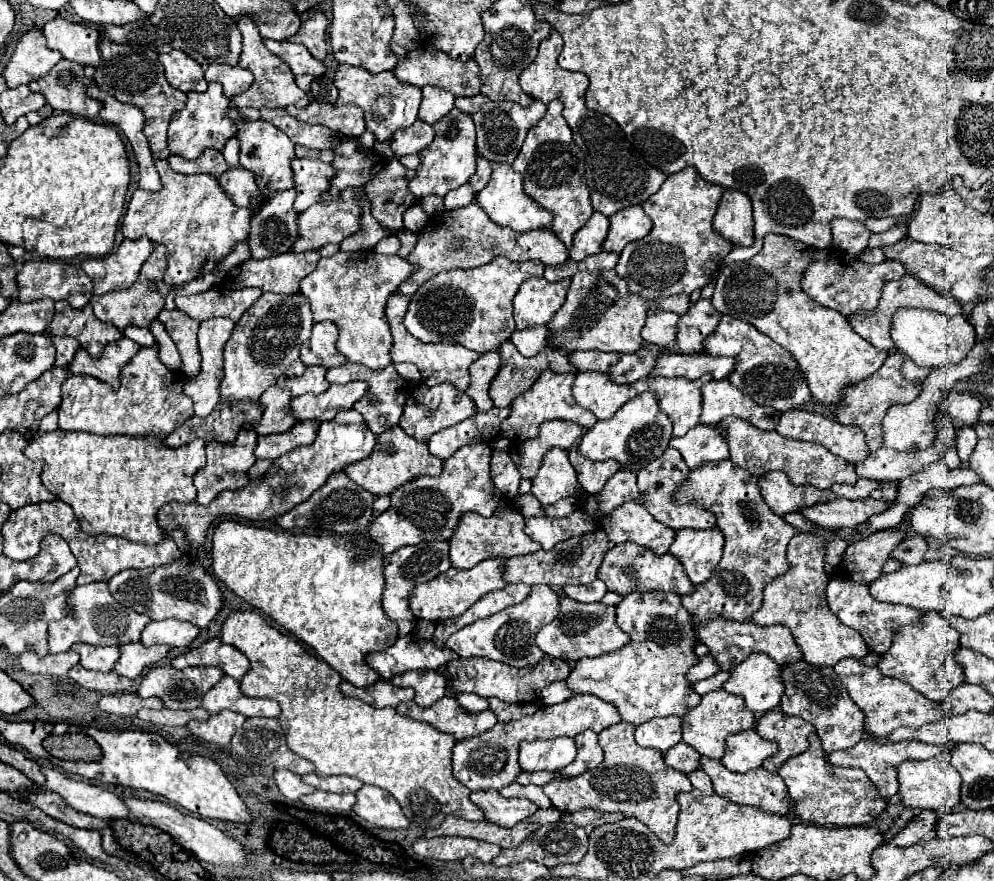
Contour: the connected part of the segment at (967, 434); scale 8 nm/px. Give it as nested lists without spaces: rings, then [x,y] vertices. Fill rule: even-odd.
[[[963,425],[961,429],[957,429],[957,451],[959,451],[959,457],[963,463],[967,463],[975,445],[977,445],[977,433],[971,427]]]

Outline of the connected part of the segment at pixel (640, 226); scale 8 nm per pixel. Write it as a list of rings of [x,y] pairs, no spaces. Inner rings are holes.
[[[631,205],[609,217],[609,235],[603,243],[605,251],[621,253],[631,241],[643,239],[651,231],[651,219],[645,215],[641,205]]]

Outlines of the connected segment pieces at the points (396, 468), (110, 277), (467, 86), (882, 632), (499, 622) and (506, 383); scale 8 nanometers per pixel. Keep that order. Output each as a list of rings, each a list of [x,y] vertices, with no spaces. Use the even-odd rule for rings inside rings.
[[[397,425],[397,427],[387,429],[385,433],[381,433],[377,437],[377,445],[375,445],[375,451],[371,453],[371,457],[367,457],[367,459],[357,463],[351,463],[343,471],[359,487],[363,487],[365,491],[381,497],[381,495],[391,495],[395,489],[399,489],[401,485],[405,485],[409,481],[413,481],[415,477],[421,477],[421,475],[441,475],[443,461],[439,457],[433,457],[427,451],[425,443],[405,435],[405,431]]]
[[[141,237],[137,241],[125,239],[115,253],[99,261],[85,259],[81,269],[93,281],[93,295],[105,295],[107,291],[131,287],[139,277],[141,265],[149,257],[149,251],[153,251],[153,243],[147,237]]]
[[[435,45],[419,47],[413,53],[409,53],[409,57],[405,57],[405,61],[401,61],[401,65],[397,65],[397,69],[393,73],[401,83],[409,83],[409,85],[417,85],[417,87],[435,85],[435,87],[451,91],[457,97],[473,97],[479,93],[479,87],[481,87],[479,65],[475,59],[461,63],[461,61],[453,59],[451,55],[439,51]]]
[[[835,577],[829,581],[827,585],[827,601],[831,611],[851,629],[857,629],[861,633],[861,637],[865,639],[865,643],[869,645],[869,651],[873,653],[887,653],[893,641],[893,635],[897,633],[897,629],[905,627],[905,625],[919,625],[923,619],[921,611],[917,609],[909,609],[905,605],[891,605],[891,603],[881,603],[877,599],[873,599],[873,595],[869,593],[869,585],[851,581],[851,579],[841,579]]]
[[[537,585],[531,589],[531,595],[525,599],[525,603],[513,605],[493,617],[485,617],[471,623],[469,627],[463,627],[445,641],[445,647],[455,651],[459,657],[487,657],[493,661],[503,661],[513,667],[535,665],[537,661],[541,661],[543,655],[543,651],[535,645],[535,635],[543,625],[551,623],[557,615],[559,595],[547,585]]]
[[[511,341],[501,343],[501,369],[489,387],[489,395],[495,403],[495,407],[509,407],[511,401],[517,399],[519,395],[523,395],[547,369],[553,373],[577,373],[577,367],[571,365],[569,359],[563,353],[559,353],[557,349],[547,347],[533,359],[527,359],[527,357],[521,357],[521,353],[517,353],[517,349],[511,345]]]

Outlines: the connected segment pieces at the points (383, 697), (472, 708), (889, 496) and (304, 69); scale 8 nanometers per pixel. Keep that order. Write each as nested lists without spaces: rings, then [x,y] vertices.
[[[349,681],[341,683],[341,693],[361,699],[373,707],[397,707],[401,701],[413,701],[415,691],[409,687],[395,687],[389,681],[379,681],[371,687],[355,687]]]
[[[459,693],[457,695],[457,701],[469,713],[479,713],[479,711],[485,711],[489,707],[487,699],[481,697],[481,695],[475,695],[475,693]]]
[[[885,483],[881,489],[875,489],[871,493],[871,497],[885,499],[885,501],[893,501],[897,497],[897,483]]]
[[[265,41],[265,47],[275,53],[277,57],[281,57],[293,71],[293,75],[313,75],[313,77],[321,77],[325,75],[325,65],[321,61],[317,61],[303,45],[297,43],[289,43],[289,41]]]

